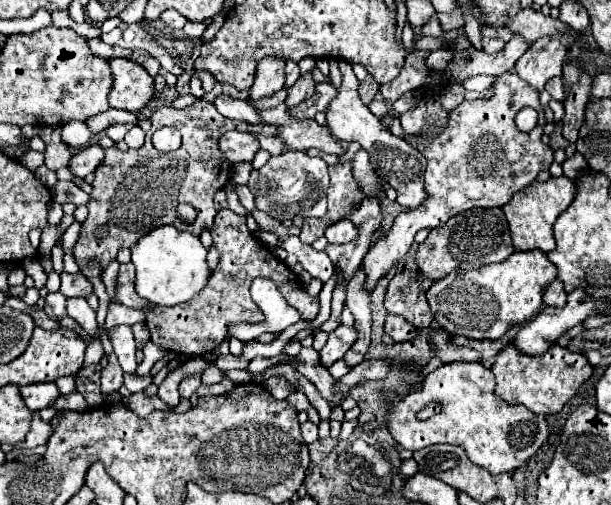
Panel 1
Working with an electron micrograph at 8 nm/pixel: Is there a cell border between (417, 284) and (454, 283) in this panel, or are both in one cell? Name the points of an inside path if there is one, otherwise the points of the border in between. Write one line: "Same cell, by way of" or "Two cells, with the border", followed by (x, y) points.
Two cells, with the border (427, 299), (428, 289), (430, 289), (433, 282)

